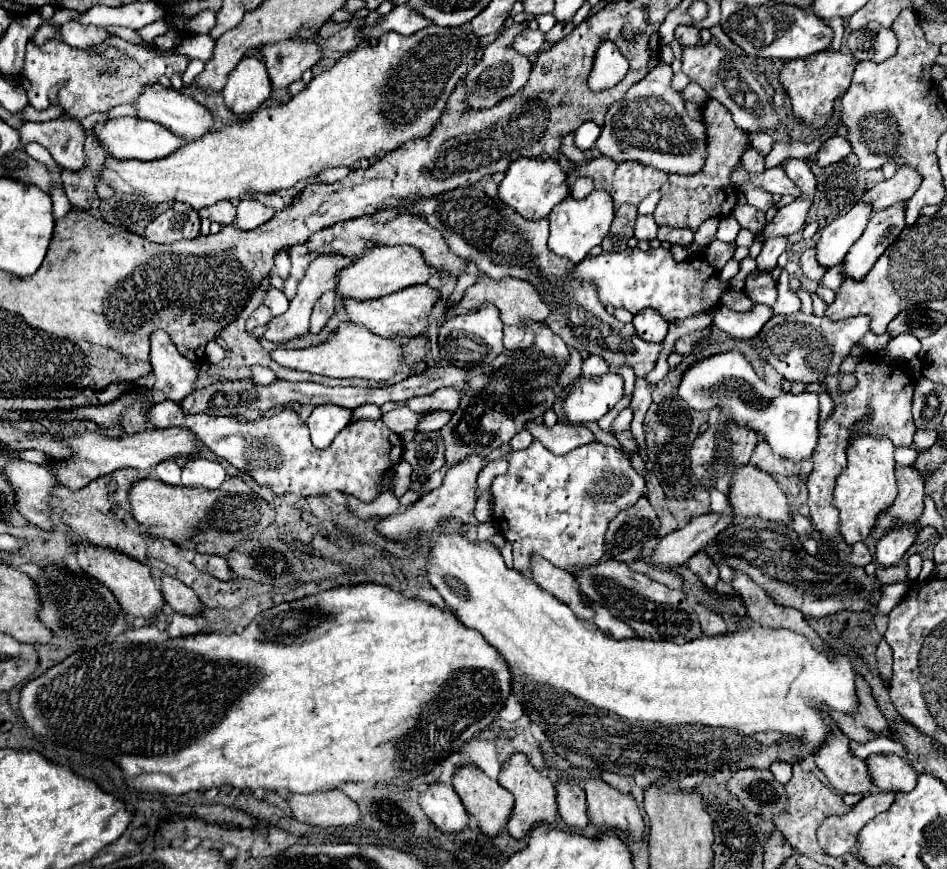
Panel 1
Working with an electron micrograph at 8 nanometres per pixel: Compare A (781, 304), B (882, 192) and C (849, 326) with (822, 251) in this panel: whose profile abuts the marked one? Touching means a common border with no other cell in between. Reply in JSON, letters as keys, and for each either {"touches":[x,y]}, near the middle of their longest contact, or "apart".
{"A":"apart","B":{"touches":[869,204]},"C":"apart"}

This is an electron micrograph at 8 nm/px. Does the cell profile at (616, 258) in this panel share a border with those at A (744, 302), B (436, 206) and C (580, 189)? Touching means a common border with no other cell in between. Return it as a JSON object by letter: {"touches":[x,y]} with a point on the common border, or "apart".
{"A":{"touches":[722,294]},"B":{"touches":[586,282]},"C":"apart"}

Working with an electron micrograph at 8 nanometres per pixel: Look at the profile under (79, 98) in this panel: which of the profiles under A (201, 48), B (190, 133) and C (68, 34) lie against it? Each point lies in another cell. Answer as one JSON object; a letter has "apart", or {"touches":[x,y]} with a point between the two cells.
{"A":{"touches":[176,53]},"B":{"touches":[143,91]},"C":{"touches":[83,47]}}

